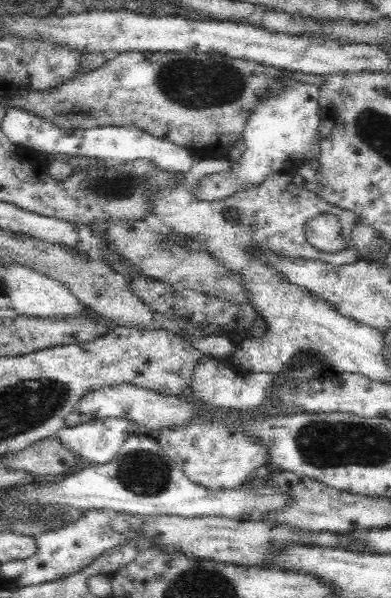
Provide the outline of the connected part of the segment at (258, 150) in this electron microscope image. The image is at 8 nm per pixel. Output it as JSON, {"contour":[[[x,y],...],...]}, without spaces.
{"contour":[[[283,80],[281,94],[261,100],[253,110],[245,134],[246,149],[239,162],[231,163],[228,172],[203,178],[193,195],[197,199],[220,199],[243,187],[256,185],[274,173],[297,173],[301,166],[313,162],[321,152],[321,115],[319,115],[319,88],[308,84],[290,84]]]}

